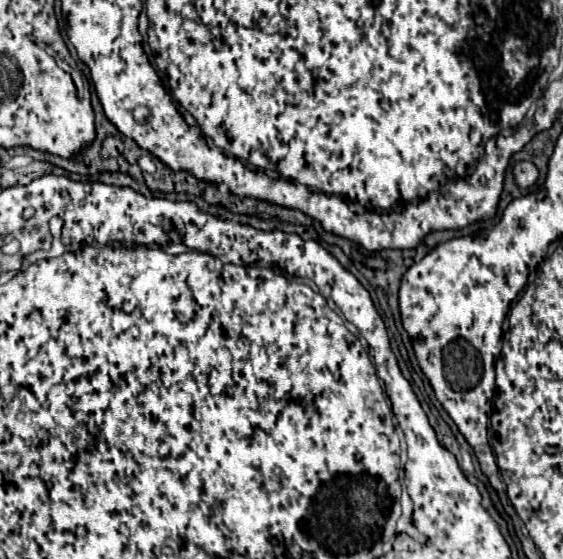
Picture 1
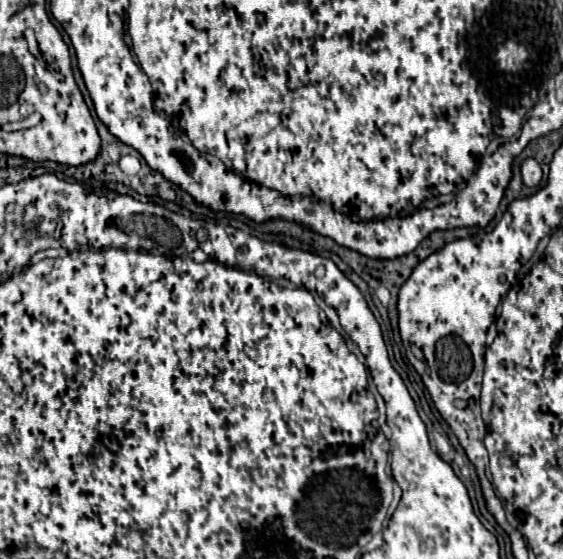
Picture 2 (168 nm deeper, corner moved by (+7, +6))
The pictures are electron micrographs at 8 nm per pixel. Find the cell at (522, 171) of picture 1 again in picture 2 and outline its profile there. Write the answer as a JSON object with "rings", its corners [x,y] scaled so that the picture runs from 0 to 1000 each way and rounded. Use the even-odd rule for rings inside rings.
{"rings":[[[934,283],[927,290],[927,322],[934,333],[956,333],[963,326],[963,301],[948,283]]]}

